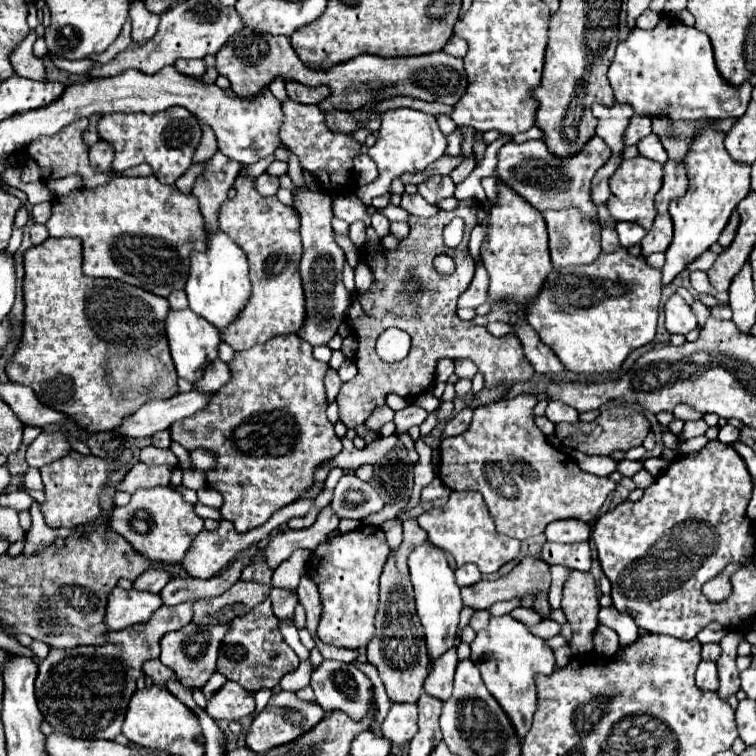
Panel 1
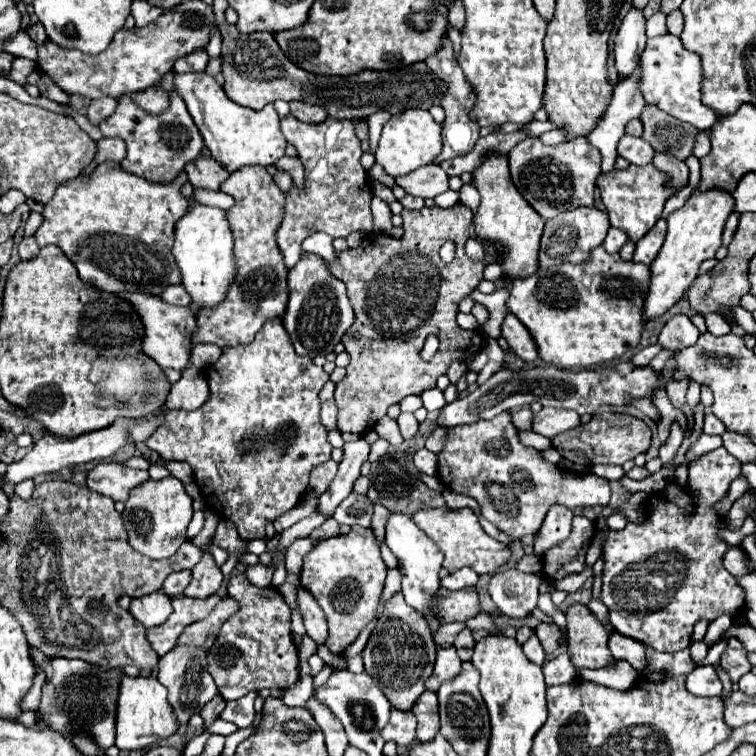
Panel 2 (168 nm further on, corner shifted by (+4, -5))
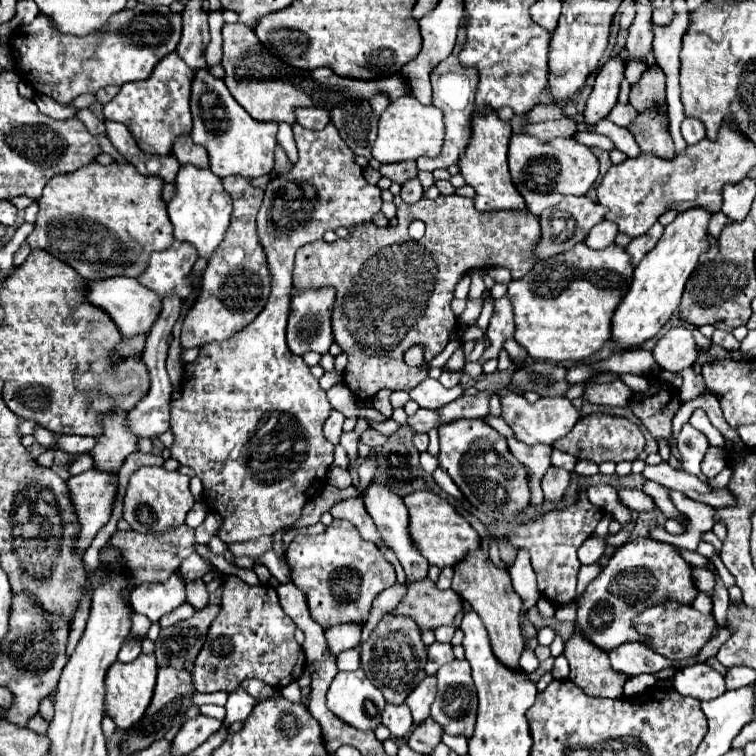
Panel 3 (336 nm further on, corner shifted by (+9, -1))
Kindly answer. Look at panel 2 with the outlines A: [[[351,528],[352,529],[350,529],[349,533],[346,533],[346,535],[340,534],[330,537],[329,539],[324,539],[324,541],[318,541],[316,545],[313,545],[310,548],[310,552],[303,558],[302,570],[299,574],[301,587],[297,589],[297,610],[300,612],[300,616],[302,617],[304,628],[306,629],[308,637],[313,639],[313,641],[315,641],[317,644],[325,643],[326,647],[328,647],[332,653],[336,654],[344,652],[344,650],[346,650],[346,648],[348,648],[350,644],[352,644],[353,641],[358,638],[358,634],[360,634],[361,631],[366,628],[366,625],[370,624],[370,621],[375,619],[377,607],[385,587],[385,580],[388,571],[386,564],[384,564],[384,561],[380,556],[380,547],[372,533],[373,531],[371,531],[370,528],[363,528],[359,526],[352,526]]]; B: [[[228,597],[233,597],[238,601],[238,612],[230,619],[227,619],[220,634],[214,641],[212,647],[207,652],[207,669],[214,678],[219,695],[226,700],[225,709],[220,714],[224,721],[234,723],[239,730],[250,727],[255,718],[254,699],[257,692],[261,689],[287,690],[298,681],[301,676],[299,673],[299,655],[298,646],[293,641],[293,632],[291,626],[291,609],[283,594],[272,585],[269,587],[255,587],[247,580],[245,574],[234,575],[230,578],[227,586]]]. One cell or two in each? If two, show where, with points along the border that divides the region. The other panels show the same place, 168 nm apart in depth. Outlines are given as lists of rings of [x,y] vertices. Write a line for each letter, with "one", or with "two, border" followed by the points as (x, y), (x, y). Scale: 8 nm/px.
A: two, border (301, 587), (313, 597), (324, 614), (328, 628), (326, 643)
B: two, border (256, 692), (251, 690), (240, 698), (226, 702)

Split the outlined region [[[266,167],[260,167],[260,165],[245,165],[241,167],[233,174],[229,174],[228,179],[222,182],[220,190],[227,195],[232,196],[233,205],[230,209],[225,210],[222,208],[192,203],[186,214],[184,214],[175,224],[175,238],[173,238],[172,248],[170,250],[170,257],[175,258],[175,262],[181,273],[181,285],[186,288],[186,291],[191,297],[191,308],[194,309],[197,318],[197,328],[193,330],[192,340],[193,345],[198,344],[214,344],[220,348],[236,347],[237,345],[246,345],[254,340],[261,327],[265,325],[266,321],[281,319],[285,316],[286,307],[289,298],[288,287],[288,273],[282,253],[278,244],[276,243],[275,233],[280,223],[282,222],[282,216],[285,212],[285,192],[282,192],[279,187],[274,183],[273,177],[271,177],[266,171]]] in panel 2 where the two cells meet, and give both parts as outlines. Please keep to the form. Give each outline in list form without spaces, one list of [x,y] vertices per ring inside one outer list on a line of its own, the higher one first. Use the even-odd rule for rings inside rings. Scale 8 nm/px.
[[[245,165],[235,173],[229,174],[228,179],[220,185],[220,190],[233,198],[233,205],[227,210],[227,219],[234,239],[235,277],[221,304],[214,308],[200,308],[195,311],[197,328],[192,334],[193,345],[214,344],[220,348],[246,345],[254,340],[266,321],[281,319],[285,316],[289,298],[287,281],[289,270],[284,263],[275,237],[285,212],[285,192],[276,186],[273,177],[266,170],[266,167],[260,167],[260,165]]]
[[[192,203],[186,214],[184,214],[175,224],[175,238],[173,238],[170,257],[175,258],[175,262],[181,273],[181,285],[191,297],[191,308],[194,311],[200,308],[214,308],[225,300],[225,295],[230,288],[230,284],[235,277],[235,257],[234,257],[234,239],[227,219],[227,210]]]

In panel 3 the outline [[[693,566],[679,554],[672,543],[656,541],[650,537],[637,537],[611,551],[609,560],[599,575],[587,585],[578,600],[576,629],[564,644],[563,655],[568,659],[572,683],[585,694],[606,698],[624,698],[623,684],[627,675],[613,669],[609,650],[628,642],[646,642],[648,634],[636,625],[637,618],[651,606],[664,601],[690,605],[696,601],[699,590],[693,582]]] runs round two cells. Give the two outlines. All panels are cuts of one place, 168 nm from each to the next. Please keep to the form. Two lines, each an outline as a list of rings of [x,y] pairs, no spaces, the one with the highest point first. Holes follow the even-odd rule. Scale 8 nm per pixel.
[[[650,537],[631,539],[617,551],[611,551],[599,575],[576,600],[576,628],[580,628],[589,641],[605,652],[628,642],[646,642],[649,640],[648,634],[644,634],[636,625],[637,618],[646,609],[664,601],[692,606],[699,593],[692,573],[693,566],[683,559],[676,545]]]
[[[580,628],[573,631],[564,644],[563,655],[568,659],[572,683],[585,694],[606,698],[624,698],[623,684],[627,675],[613,669],[608,652],[598,649]]]

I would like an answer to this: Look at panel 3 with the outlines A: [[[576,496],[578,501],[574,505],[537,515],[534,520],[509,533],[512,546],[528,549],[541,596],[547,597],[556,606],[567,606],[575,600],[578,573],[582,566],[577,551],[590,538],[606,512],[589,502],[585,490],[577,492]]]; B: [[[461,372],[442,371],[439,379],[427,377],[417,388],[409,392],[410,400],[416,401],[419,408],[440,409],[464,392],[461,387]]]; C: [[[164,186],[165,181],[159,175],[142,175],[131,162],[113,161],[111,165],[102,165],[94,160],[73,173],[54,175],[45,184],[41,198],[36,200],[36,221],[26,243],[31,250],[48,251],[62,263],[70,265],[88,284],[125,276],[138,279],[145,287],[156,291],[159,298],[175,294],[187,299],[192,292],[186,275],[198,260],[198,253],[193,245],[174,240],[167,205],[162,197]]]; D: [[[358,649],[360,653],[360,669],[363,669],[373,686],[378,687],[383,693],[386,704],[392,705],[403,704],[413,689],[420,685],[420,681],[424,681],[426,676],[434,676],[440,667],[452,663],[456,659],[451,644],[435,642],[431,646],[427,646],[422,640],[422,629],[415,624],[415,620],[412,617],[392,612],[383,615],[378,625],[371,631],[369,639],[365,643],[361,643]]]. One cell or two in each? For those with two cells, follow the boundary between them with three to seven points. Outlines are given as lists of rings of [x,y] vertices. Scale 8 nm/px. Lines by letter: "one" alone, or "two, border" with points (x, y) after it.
A: one
B: two, border (437, 380), (447, 388), (458, 384)
C: two, border (174, 240), (167, 248), (154, 251), (150, 255), (144, 272), (137, 278)
D: two, border (428, 646), (425, 664), (427, 675)

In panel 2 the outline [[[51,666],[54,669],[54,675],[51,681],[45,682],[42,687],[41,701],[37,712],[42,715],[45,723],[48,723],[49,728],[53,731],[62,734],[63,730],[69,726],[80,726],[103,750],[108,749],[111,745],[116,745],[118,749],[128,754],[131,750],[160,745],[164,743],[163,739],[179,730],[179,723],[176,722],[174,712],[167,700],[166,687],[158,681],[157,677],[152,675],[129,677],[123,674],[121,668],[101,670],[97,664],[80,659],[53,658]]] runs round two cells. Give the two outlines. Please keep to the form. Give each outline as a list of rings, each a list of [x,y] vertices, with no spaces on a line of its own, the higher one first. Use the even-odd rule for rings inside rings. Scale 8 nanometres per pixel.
[[[53,658],[54,675],[42,687],[41,701],[37,712],[53,731],[62,734],[69,726],[80,726],[103,750],[115,745],[116,708],[118,691],[123,674],[121,668],[101,670],[97,664],[80,659]]]
[[[122,674],[116,708],[115,745],[118,749],[128,754],[131,750],[151,748],[164,743],[163,739],[177,733],[179,723],[174,718],[167,696],[166,687],[157,677],[129,677]]]

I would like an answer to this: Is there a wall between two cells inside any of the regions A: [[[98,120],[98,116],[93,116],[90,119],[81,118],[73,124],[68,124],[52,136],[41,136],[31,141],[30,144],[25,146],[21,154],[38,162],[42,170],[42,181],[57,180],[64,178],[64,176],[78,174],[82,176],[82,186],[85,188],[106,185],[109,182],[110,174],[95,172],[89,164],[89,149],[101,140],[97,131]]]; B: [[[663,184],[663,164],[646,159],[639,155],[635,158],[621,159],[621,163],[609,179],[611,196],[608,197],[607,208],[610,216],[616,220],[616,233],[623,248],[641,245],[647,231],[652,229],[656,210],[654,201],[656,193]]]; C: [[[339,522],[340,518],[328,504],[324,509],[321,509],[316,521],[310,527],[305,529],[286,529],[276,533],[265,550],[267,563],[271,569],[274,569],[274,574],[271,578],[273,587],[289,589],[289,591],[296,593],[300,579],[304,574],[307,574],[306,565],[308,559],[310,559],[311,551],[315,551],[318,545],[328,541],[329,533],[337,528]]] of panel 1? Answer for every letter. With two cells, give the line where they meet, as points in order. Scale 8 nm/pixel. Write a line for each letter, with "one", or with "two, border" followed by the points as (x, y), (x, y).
A: two, border (89, 119), (89, 123), (82, 133), (82, 142), (88, 149)
B: two, border (616, 223), (623, 220), (635, 222), (647, 230)
C: two, border (310, 551), (307, 548), (297, 548), (275, 569)

